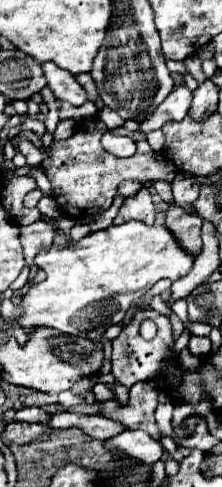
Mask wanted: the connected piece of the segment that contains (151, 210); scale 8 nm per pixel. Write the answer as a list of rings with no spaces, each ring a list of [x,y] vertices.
[[[147,187],[139,189],[137,195],[133,197],[127,197],[117,213],[117,217],[113,219],[115,225],[119,223],[125,223],[125,221],[143,221],[147,225],[153,225],[155,221],[155,207],[153,207],[153,201],[151,201],[151,195],[147,191]]]

